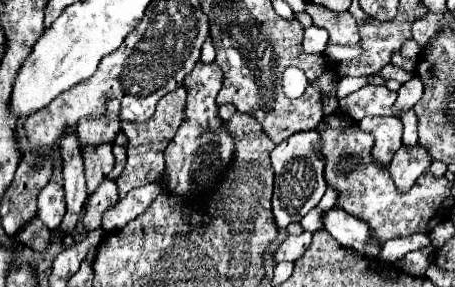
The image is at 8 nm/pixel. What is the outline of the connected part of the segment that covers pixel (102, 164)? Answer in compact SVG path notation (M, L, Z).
M111 143L99 145L99 147L85 147L85 179L87 179L87 195L93 195L97 191L99 183L105 179L105 175L113 167L113 153Z

